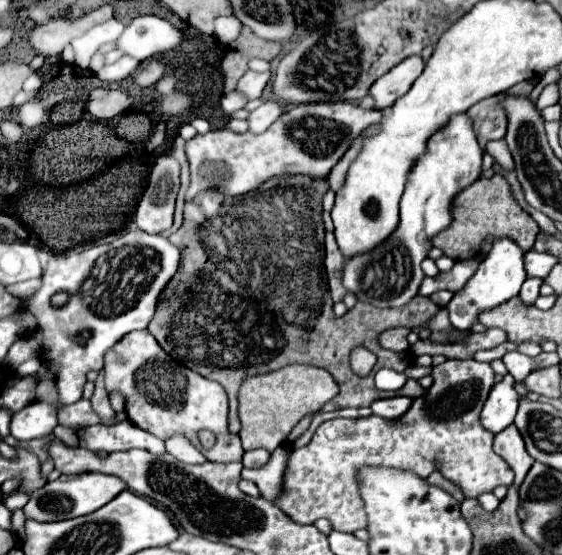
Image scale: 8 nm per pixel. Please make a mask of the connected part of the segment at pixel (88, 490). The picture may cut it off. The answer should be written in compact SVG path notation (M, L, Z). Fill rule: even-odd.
M85 472L77 476L61 476L53 482L47 482L43 488L31 492L31 500L25 504L25 516L37 522L59 522L69 518L79 518L91 514L111 502L117 494L125 490L125 482L117 476L101 474L101 472Z

